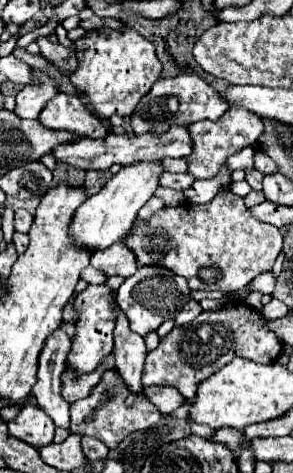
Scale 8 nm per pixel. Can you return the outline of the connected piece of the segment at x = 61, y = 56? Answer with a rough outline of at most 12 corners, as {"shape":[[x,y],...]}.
{"shape":[[39,38],[43,58],[65,72],[77,64],[73,48]]}

